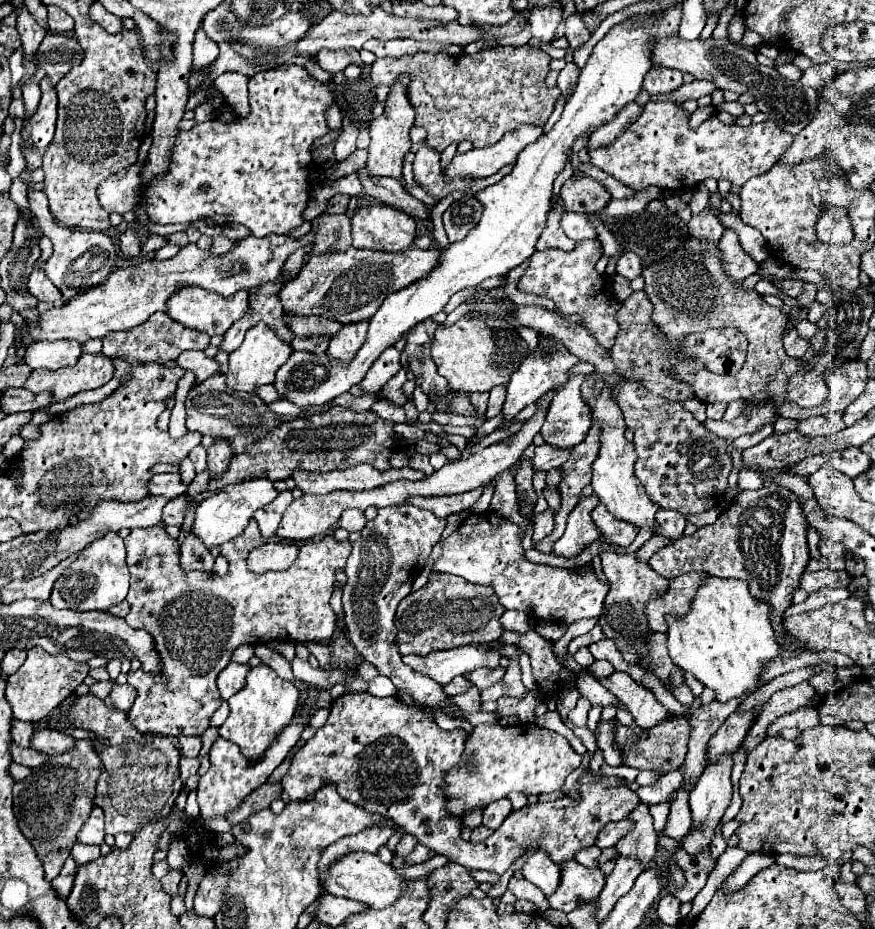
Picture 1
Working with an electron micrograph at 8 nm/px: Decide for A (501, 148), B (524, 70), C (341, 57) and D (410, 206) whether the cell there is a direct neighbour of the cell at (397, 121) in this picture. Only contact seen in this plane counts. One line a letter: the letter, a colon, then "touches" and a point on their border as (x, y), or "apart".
A: apart
B: touches (408, 92)
C: apart
D: touches (382, 176)

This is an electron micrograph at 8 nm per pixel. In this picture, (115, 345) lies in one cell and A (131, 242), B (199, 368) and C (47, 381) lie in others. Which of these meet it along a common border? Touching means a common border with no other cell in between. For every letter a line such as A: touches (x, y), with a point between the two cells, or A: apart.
A: apart
B: touches (189, 350)
C: touches (105, 356)

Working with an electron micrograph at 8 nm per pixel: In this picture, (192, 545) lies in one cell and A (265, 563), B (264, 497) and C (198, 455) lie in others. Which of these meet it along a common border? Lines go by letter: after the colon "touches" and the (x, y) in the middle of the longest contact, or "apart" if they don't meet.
A: apart
B: touches (200, 539)
C: apart

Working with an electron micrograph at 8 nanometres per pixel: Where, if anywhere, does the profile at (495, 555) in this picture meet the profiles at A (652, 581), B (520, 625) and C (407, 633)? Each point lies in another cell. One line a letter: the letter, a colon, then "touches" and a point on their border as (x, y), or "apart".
A: touches (603, 602)
B: touches (522, 611)
C: touches (474, 583)

